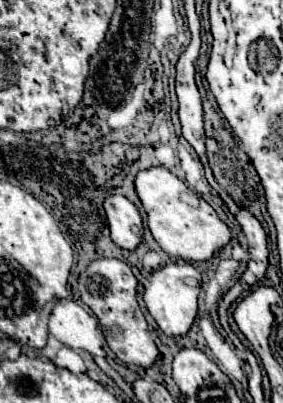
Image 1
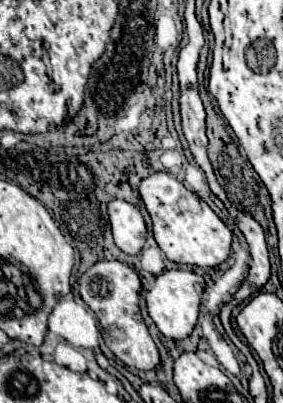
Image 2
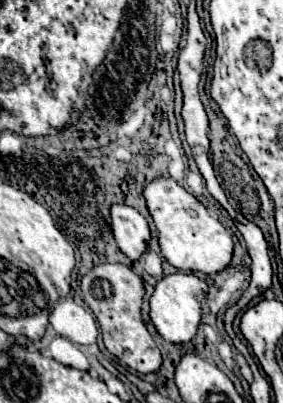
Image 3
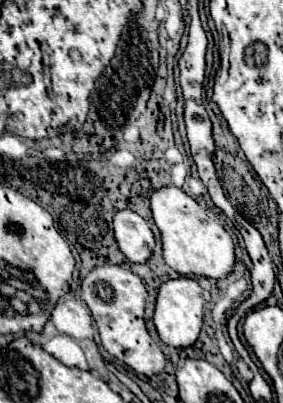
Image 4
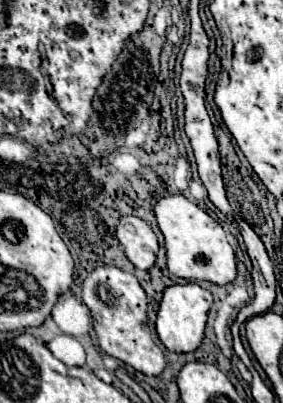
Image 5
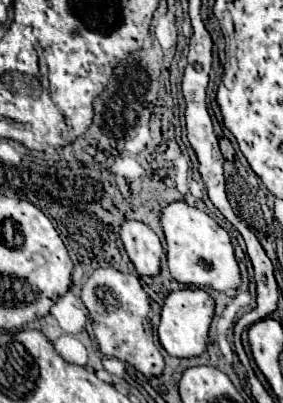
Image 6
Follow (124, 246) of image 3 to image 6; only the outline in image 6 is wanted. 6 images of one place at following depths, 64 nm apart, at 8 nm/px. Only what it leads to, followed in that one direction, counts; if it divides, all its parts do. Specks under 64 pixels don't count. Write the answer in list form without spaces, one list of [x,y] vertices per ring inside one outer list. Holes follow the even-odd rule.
[[[126,220],[120,226],[120,240],[136,266],[138,274],[154,276],[160,270],[160,254],[162,246],[154,230],[138,220]]]

